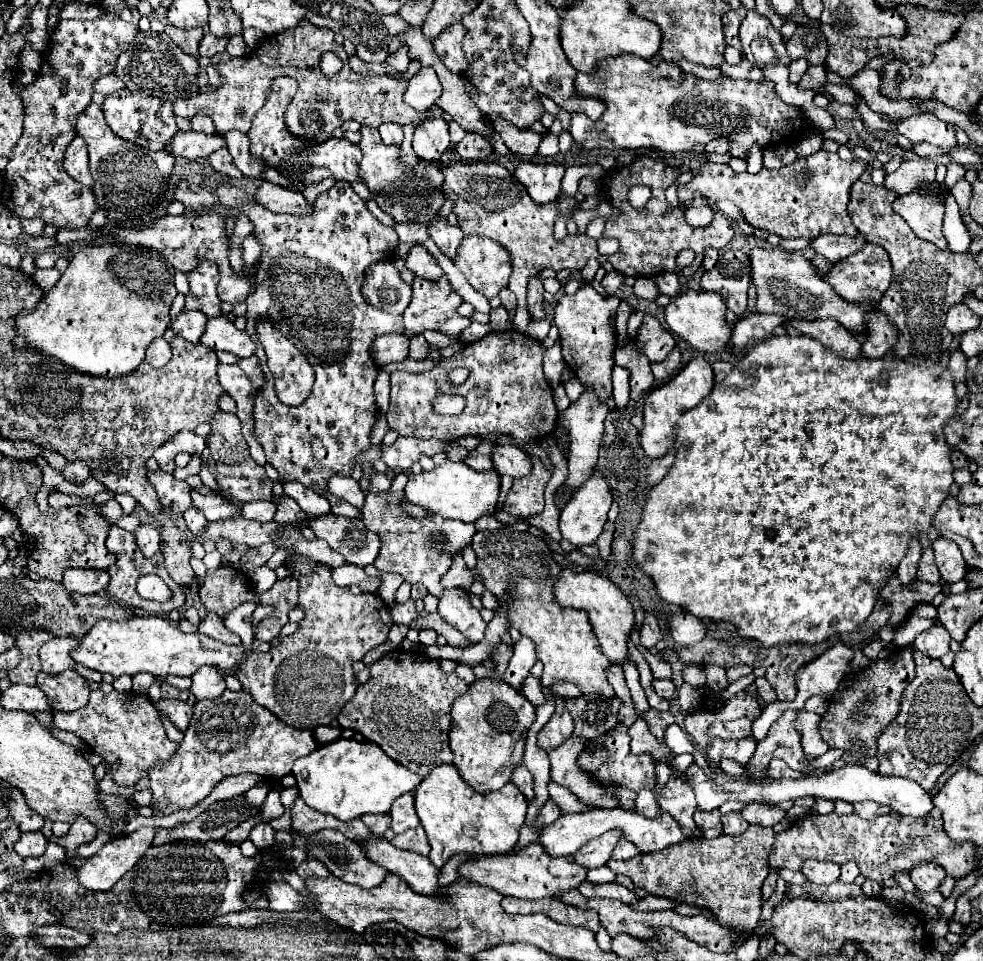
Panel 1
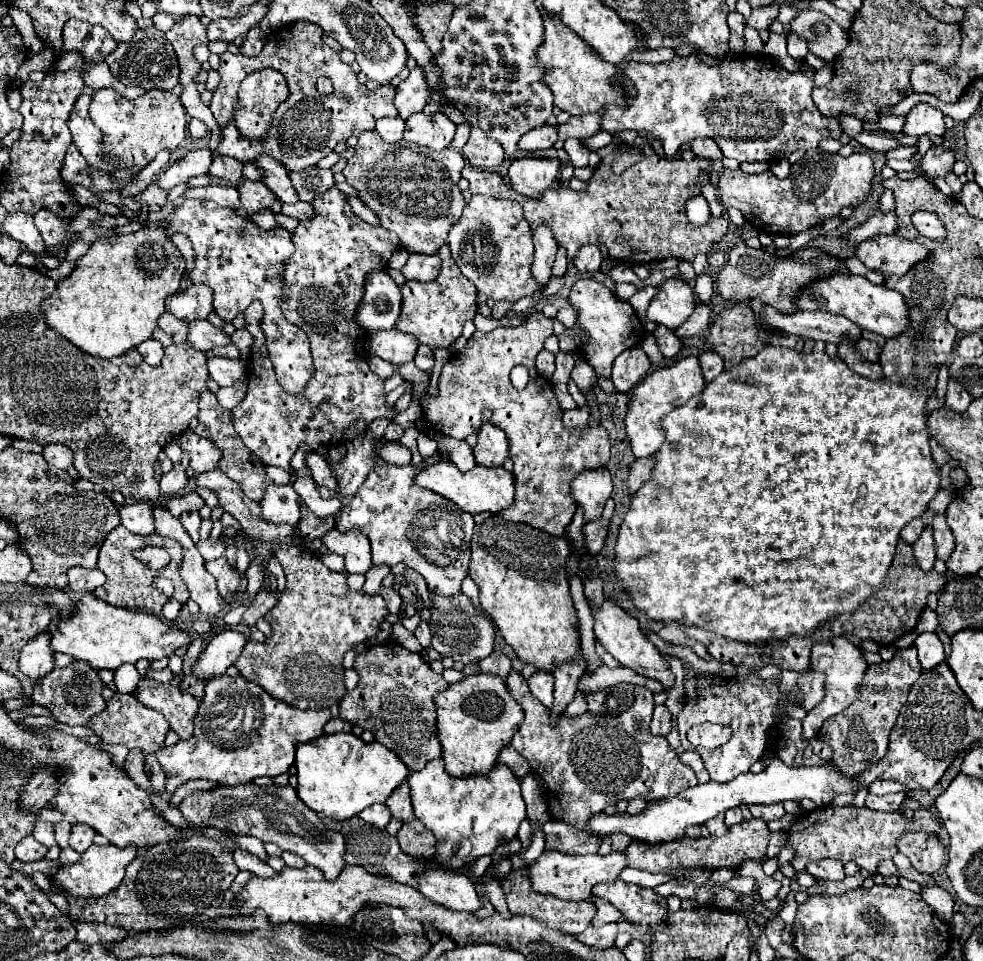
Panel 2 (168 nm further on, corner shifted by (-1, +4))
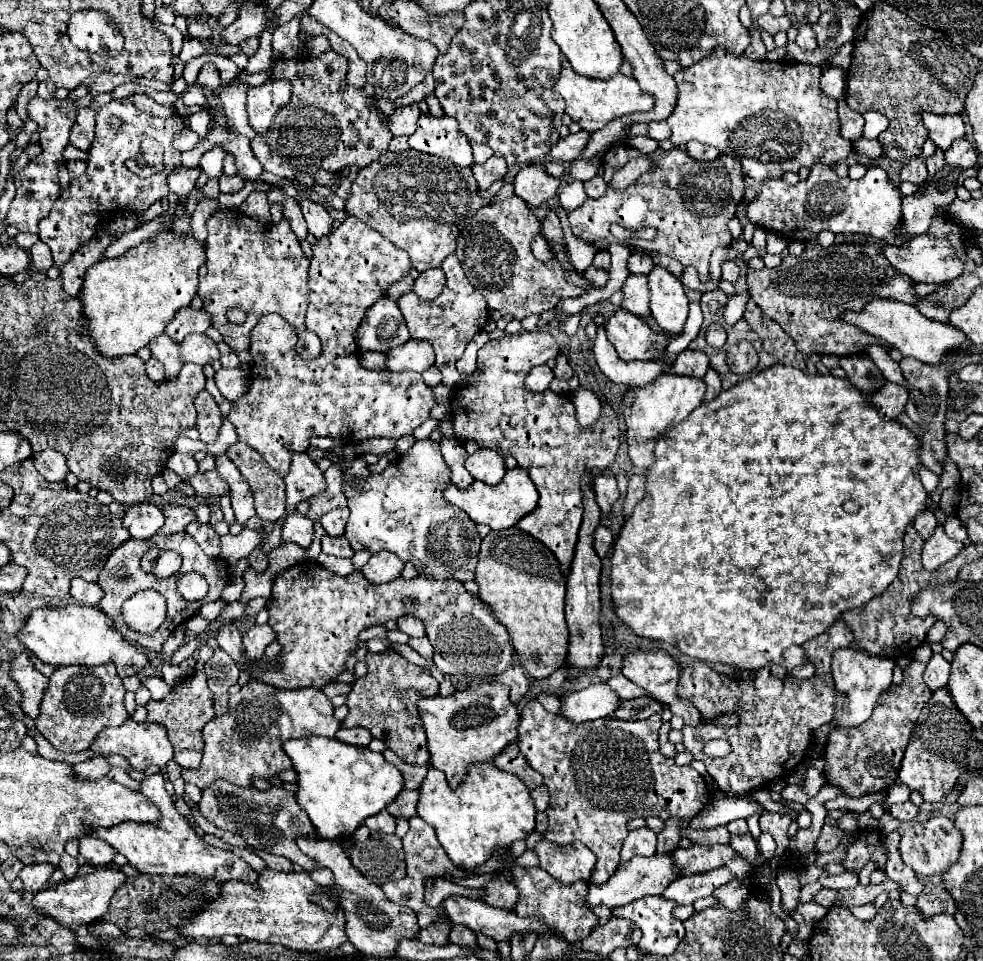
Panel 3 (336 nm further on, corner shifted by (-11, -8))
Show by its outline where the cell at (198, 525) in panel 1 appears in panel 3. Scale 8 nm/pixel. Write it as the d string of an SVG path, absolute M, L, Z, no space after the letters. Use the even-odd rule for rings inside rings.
M190 523L188 527L186 527L186 533L188 535L192 535L196 541L198 541L198 545L202 547L202 551L206 553L206 555L210 555L210 557L216 557L218 553L220 553L220 535L206 523Z

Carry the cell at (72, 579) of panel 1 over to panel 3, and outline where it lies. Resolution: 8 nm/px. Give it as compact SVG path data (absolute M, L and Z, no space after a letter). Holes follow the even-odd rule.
M82 577L72 579L70 593L72 593L72 597L76 599L76 603L80 603L80 605L98 605L100 599L104 597L104 591L100 589L98 583L84 581Z

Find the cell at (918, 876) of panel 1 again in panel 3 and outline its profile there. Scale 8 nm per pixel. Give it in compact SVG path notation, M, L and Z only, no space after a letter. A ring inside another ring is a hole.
M934 817L928 819L926 823L914 823L904 831L900 841L900 855L904 863L910 865L920 877L936 877L948 871L948 867L956 863L960 847L962 847L962 835L954 827L954 823L948 817Z

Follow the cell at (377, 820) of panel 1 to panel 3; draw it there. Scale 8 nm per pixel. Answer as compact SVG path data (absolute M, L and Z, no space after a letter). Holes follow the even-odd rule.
M380 811L372 817L368 817L364 821L364 825L372 831L378 831L378 833L394 833L396 829L396 819L392 815L388 815L388 811Z

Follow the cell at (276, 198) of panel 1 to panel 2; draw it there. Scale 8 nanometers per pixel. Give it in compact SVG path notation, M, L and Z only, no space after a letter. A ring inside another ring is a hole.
M254 181L238 183L238 193L240 193L240 207L236 213L250 221L254 213L272 207L274 201L278 199L264 183L254 183Z

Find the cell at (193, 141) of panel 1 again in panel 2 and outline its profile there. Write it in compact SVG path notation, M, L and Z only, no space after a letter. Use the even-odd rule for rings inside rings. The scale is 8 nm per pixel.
M298 21L292 27L270 33L266 47L258 57L232 55L230 51L220 55L220 85L214 91L210 111L222 129L224 137L216 149L216 153L234 157L234 159L256 159L262 153L272 155L272 159L280 161L288 171L302 171L306 167L314 167L322 157L330 155L340 141L350 137L358 137L362 131L374 129L374 123L382 117L398 117L398 109L394 107L394 87L382 85L376 91L370 91L366 85L360 85L356 73L350 65L342 63L338 53L330 49L322 41L322 27L306 21ZM264 67L276 69L286 77L290 97L286 103L280 103L278 111L274 111L274 121L270 123L270 135L260 141L250 141L244 135L238 135L238 127L232 123L232 113L238 101L238 87L246 75L260 71ZM328 75L334 83L334 91L330 95L320 95L316 91L316 79Z

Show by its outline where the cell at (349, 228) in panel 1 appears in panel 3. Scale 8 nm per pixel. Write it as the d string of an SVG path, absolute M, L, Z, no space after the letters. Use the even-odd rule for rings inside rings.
M348 215L346 221L328 237L322 237L312 245L310 259L310 301L304 325L314 331L322 341L322 355L316 361L302 361L296 351L296 333L282 317L262 317L252 329L250 353L254 359L252 385L240 401L234 401L234 409L228 413L228 421L236 427L238 439L256 449L264 461L282 477L288 475L292 455L302 453L310 445L310 437L330 437L344 445L362 443L372 437L400 439L406 433L414 433L436 405L432 389L424 383L422 375L394 375L368 371L358 361L358 345L354 333L364 319L366 309L380 299L396 281L410 271L408 255L384 239L378 231L372 231L360 219Z

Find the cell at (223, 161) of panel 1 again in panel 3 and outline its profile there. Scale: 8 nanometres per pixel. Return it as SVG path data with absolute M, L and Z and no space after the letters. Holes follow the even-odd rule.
M220 175L218 181L220 181L220 191L222 191L222 193L236 193L236 191L240 191L240 189L244 187L244 183L246 183L240 175L232 175L232 177Z

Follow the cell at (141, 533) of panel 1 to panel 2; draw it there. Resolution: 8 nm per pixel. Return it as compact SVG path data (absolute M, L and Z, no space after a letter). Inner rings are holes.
M136 501L120 507L122 525L136 535L152 535L154 533L154 515L152 507L146 501Z

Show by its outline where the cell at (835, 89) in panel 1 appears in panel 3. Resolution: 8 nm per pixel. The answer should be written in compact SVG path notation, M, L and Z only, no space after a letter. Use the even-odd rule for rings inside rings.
M922 113L922 121L930 133L932 143L942 149L948 151L950 145L958 139L964 137L966 129L962 123L960 115L936 115L936 113Z

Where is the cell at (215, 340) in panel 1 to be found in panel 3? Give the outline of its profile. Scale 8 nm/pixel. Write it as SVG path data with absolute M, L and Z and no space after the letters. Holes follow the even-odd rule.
M188 335L188 339L180 343L180 355L184 363L198 363L198 365L208 365L220 359L218 345L208 335Z

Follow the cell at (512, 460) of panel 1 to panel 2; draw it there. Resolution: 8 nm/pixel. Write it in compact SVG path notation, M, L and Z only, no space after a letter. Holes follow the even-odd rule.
M486 415L486 423L482 423L482 427L478 431L478 443L472 451L474 451L476 463L484 465L484 467L498 467L510 455L508 439L506 439L504 431L498 429L496 425L492 425L488 415Z

